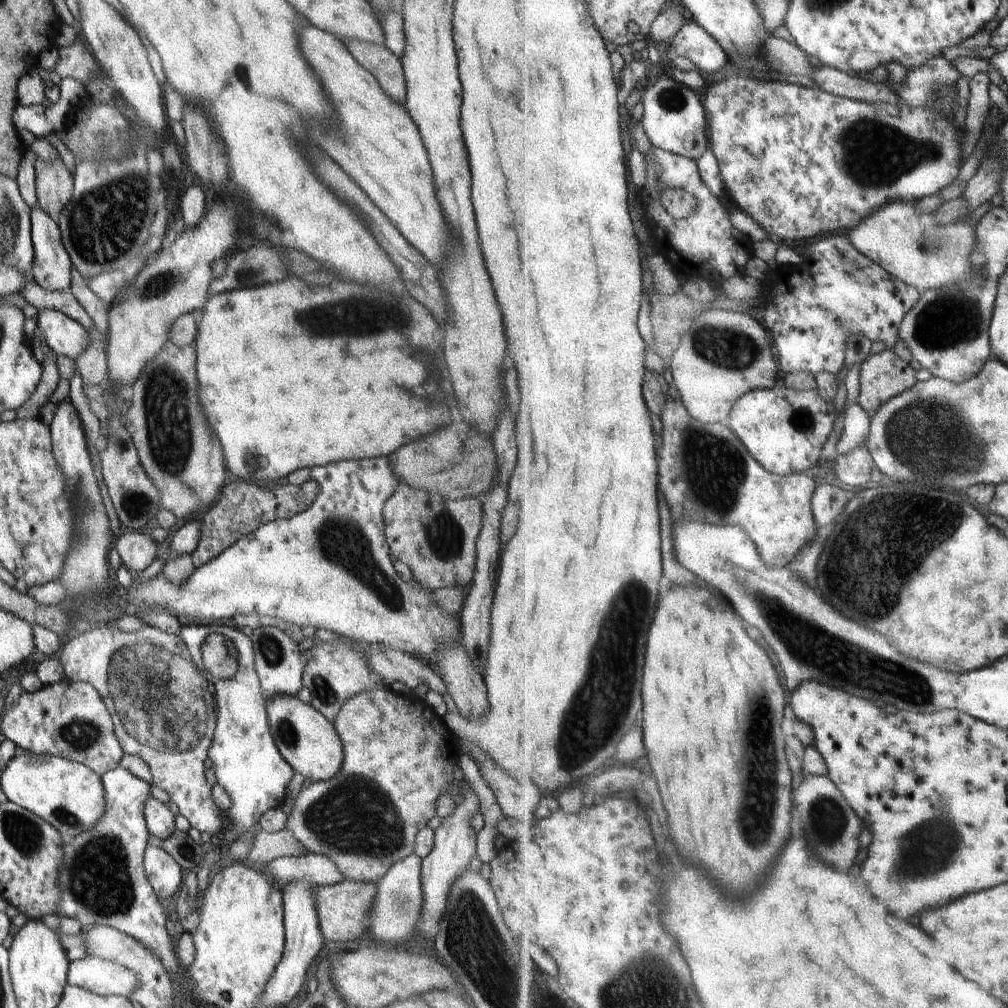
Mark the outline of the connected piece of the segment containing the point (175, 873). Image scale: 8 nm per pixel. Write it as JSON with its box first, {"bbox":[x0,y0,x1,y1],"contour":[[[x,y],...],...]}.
{"bbox":[143,842,184,899],"contour":[[[148,842],[143,858],[144,870],[154,894],[161,899],[172,897],[184,884],[182,867],[171,853]]]}

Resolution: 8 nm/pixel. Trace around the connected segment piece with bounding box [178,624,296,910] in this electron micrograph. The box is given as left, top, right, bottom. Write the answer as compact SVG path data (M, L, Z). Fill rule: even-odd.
M189 625L182 626L178 636L186 643L195 667L204 675L208 682L214 684L216 706L216 726L208 756L214 765L212 769L220 783L231 798L231 807L223 813L224 828L220 834L223 844L222 852L212 850L206 854L205 861L197 871L197 910L204 906L205 892L208 888L209 867L218 858L222 858L227 847L240 837L240 833L250 831L259 818L270 809L278 809L284 802L287 786L295 770L282 758L276 748L270 725L267 721L265 696L255 671L255 652L252 639L242 633L241 629L227 625ZM220 633L232 641L238 653L238 670L228 680L214 679L205 669L201 660L201 646L208 635Z

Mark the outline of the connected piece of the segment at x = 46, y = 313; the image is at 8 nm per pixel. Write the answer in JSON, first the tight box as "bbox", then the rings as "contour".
{"bbox":[37,309,91,360],"contour":[[[42,309],[37,314],[37,322],[38,333],[57,356],[62,354],[76,360],[91,347],[89,332],[64,313]]]}

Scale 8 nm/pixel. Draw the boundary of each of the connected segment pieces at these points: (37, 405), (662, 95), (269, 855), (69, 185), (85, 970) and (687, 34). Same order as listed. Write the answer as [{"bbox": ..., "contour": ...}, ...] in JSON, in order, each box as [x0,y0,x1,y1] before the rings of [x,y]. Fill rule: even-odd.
[{"bbox":[17,352,63,418],"contour":[[[48,352],[39,353],[42,367],[41,379],[32,396],[17,410],[17,418],[38,417],[39,409],[52,400],[56,400],[57,393],[63,389],[63,381],[58,374],[56,362]]]},{"bbox":[642,76,710,160],"contour":[[[660,76],[642,95],[642,122],[653,144],[677,155],[700,160],[710,150],[709,112],[704,101],[690,88],[675,78]]]},{"bbox":[247,828,306,866],"contour":[[[284,828],[275,833],[261,831],[254,836],[247,861],[260,866],[278,857],[299,857],[306,852],[290,829]]]},{"bbox":[34,154,73,223],"contour":[[[59,154],[50,162],[37,157],[34,168],[37,206],[57,223],[59,212],[73,193],[73,174],[68,171]]]},{"bbox":[67,956,139,999],"contour":[[[92,956],[71,962],[67,982],[87,988],[94,994],[127,999],[139,988],[139,978],[134,971],[114,961]]]},{"bbox":[663,18,732,73],"contour":[[[692,18],[671,43],[663,60],[673,62],[676,56],[685,56],[692,60],[702,73],[722,70],[732,60],[712,33]]]}]

